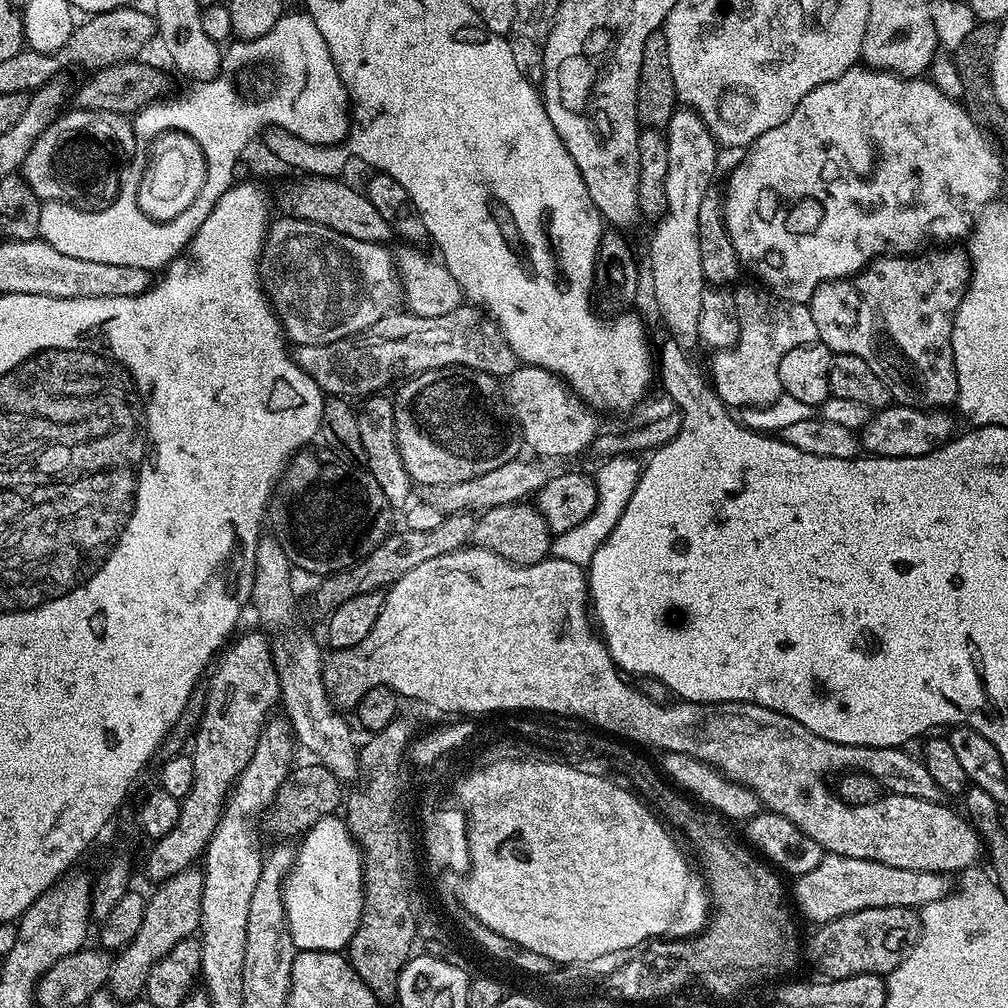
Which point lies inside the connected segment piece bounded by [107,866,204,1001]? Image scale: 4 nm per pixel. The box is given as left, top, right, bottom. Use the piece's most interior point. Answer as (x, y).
(173, 911)

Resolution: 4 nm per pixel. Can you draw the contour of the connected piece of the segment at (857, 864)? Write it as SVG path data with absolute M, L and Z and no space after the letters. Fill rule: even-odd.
M825 854L822 862L818 862L814 870L810 870L810 874L795 877L794 884L796 904L800 907L801 914L806 919L813 920L813 925L819 926L867 908L925 908L930 902L938 902L949 895L948 880L949 877L943 872L898 870L882 862Z

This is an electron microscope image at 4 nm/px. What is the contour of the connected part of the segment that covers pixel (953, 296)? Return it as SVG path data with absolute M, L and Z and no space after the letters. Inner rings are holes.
M960 246L951 248L954 249L946 253L945 256L930 256L926 260L923 260L923 255L920 254L885 255L873 261L864 271L858 272L854 276L842 280L827 280L826 283L819 284L810 301L810 307L814 314L814 326L818 326L818 334L820 335L819 343L825 344L833 354L854 354L858 358L862 358L862 362L866 362L866 366L870 366L870 370L874 370L874 374L878 374L878 378L882 378L882 382L888 385L889 397L895 403L904 404L907 408L944 410L949 407L947 404L955 405L958 400L956 363L952 361L952 323L968 286L970 263L969 253L963 247L962 249L960 249Z

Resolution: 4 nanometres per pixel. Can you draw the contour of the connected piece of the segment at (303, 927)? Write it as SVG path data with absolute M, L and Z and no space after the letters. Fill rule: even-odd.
M339 815L324 816L299 841L296 862L286 881L286 907L290 913L292 940L304 954L340 954L352 941L364 912L364 866L362 853Z

